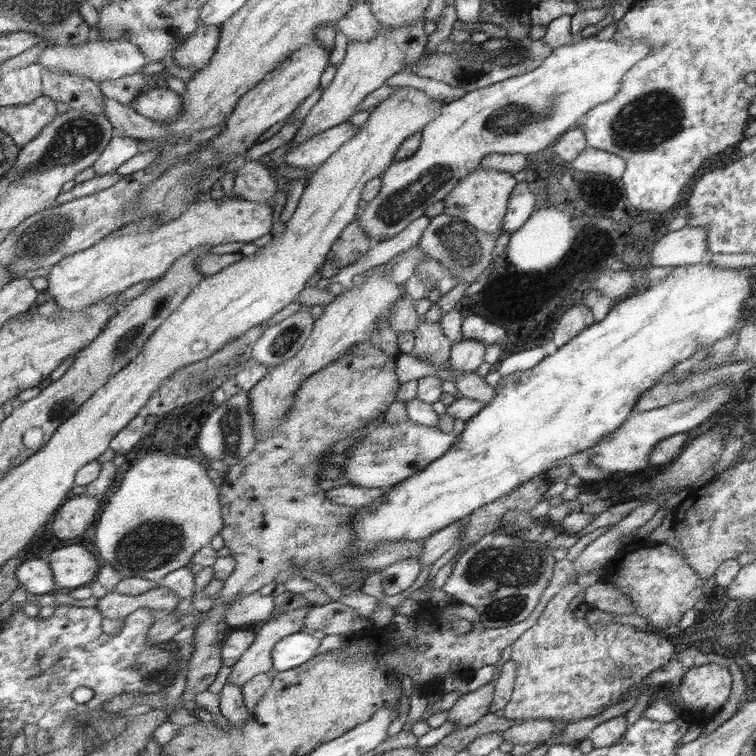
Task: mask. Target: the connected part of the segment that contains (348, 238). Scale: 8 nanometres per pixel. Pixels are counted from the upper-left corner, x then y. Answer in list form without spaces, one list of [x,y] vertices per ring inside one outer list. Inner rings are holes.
[[[354,220],[344,231],[341,232],[340,238],[336,240],[333,250],[330,250],[325,262],[334,262],[339,269],[344,266],[350,266],[357,261],[372,245],[374,241],[370,234],[362,232],[358,222]]]

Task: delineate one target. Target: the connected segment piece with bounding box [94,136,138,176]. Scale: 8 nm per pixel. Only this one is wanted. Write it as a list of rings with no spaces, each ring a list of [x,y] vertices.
[[[113,137],[94,163],[96,175],[114,173],[116,168],[138,154],[138,140],[128,137]]]

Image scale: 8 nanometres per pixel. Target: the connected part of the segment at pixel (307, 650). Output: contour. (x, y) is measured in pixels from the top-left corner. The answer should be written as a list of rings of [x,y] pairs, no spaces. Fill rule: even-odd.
[[[297,632],[282,637],[272,649],[271,657],[275,671],[285,672],[308,663],[320,646],[320,639],[308,632]]]

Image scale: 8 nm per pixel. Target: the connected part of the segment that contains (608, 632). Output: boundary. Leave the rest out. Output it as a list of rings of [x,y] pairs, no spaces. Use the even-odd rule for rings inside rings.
[[[576,582],[568,583],[565,587],[560,589],[560,592],[556,593],[551,599],[548,605],[544,608],[544,611],[538,618],[536,624],[531,628],[526,630],[513,644],[512,644],[512,654],[510,658],[518,664],[517,667],[517,678],[513,688],[513,693],[508,704],[503,708],[504,717],[510,718],[510,720],[532,720],[532,719],[544,719],[554,723],[554,728],[558,730],[558,733],[567,726],[567,723],[578,722],[579,720],[584,720],[584,718],[595,717],[602,711],[602,708],[610,707],[610,704],[618,703],[618,700],[622,699],[622,696],[626,695],[628,688],[632,684],[636,685],[636,682],[640,682],[642,678],[648,677],[650,672],[654,673],[656,668],[660,666],[664,667],[664,664],[668,664],[676,652],[676,646],[670,642],[670,637],[664,634],[648,634],[648,631],[640,632],[636,630],[634,626],[621,623],[613,624],[602,624],[600,625],[600,620],[598,620],[598,626],[592,627],[592,625],[586,625],[586,615],[580,619],[576,619],[574,616],[575,610],[570,610],[570,600],[574,598],[581,590],[581,586]]]

